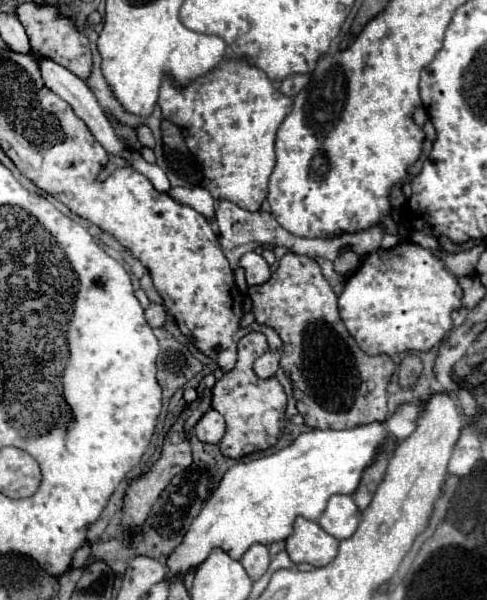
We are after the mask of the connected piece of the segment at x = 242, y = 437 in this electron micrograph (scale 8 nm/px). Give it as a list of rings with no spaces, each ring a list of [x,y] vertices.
[[[246,334],[238,342],[238,362],[234,370],[226,372],[212,388],[212,408],[226,418],[226,434],[220,440],[220,452],[226,458],[242,458],[250,452],[272,448],[286,426],[286,394],[282,384],[274,376],[268,380],[260,380],[252,370],[254,360],[262,356],[266,348],[268,344],[264,334]]]

